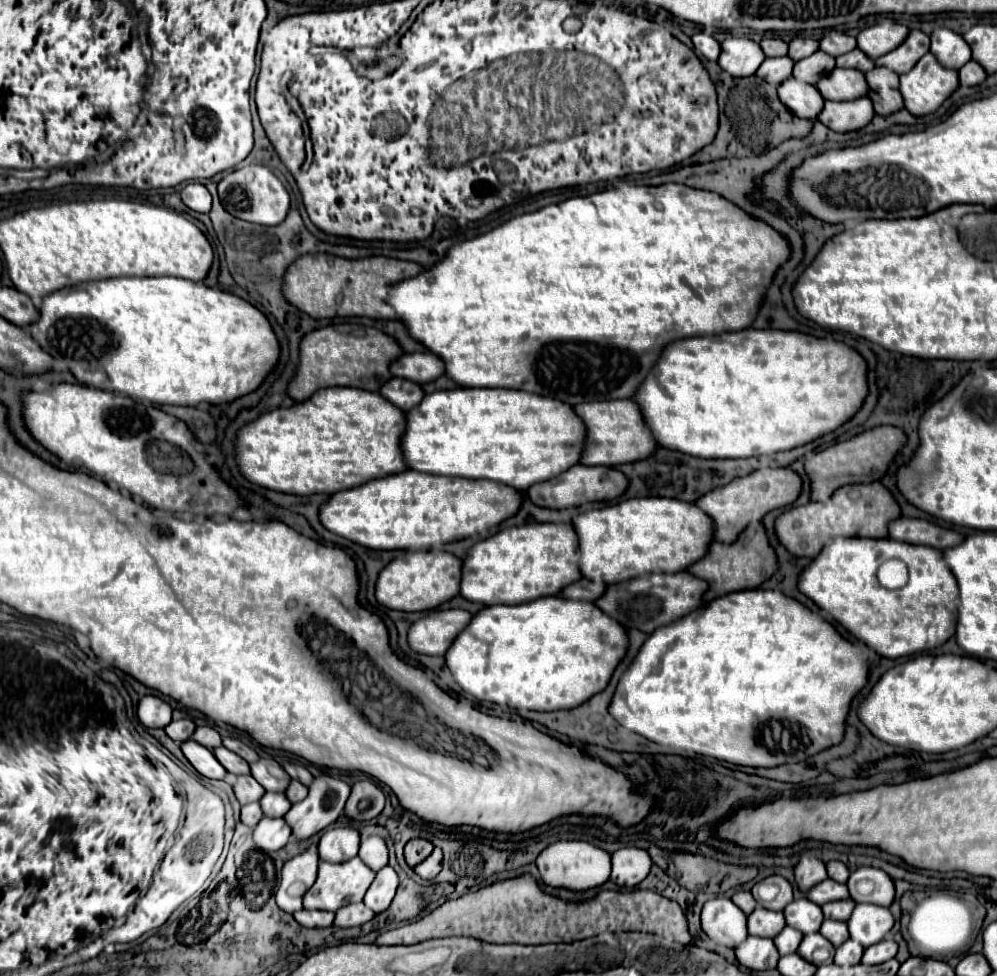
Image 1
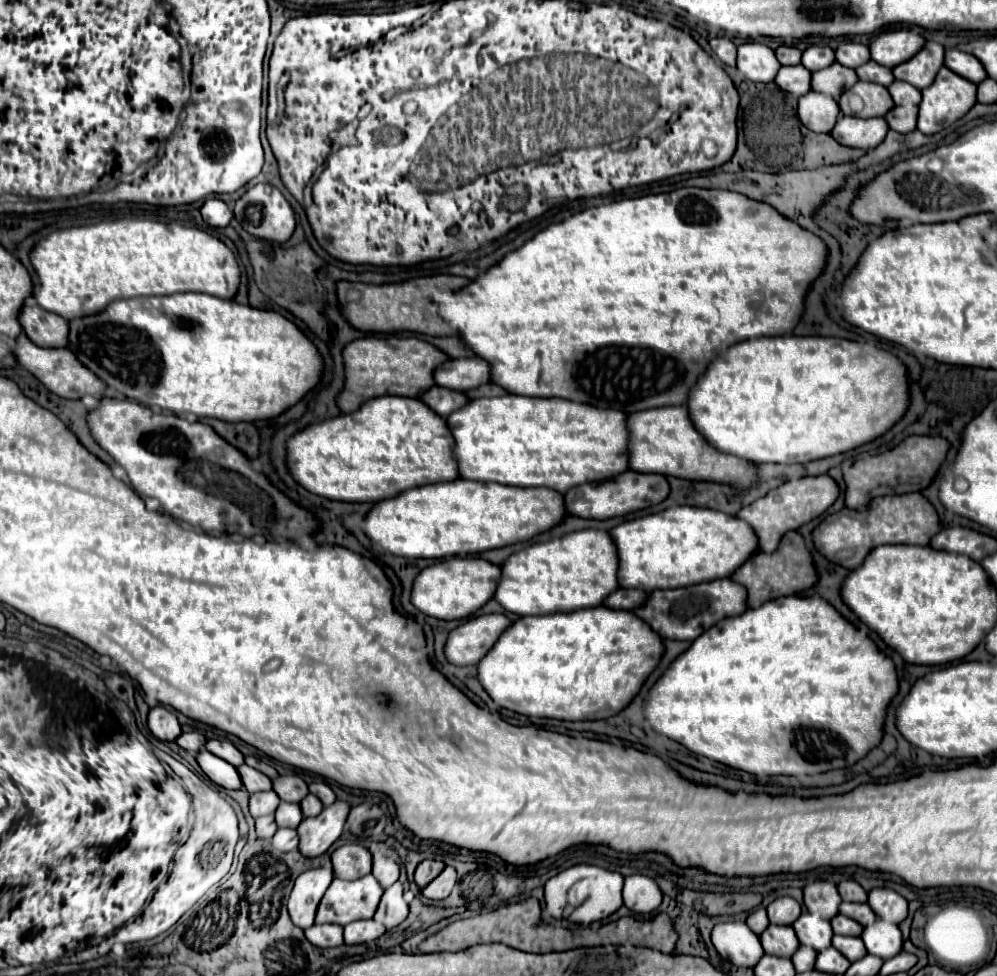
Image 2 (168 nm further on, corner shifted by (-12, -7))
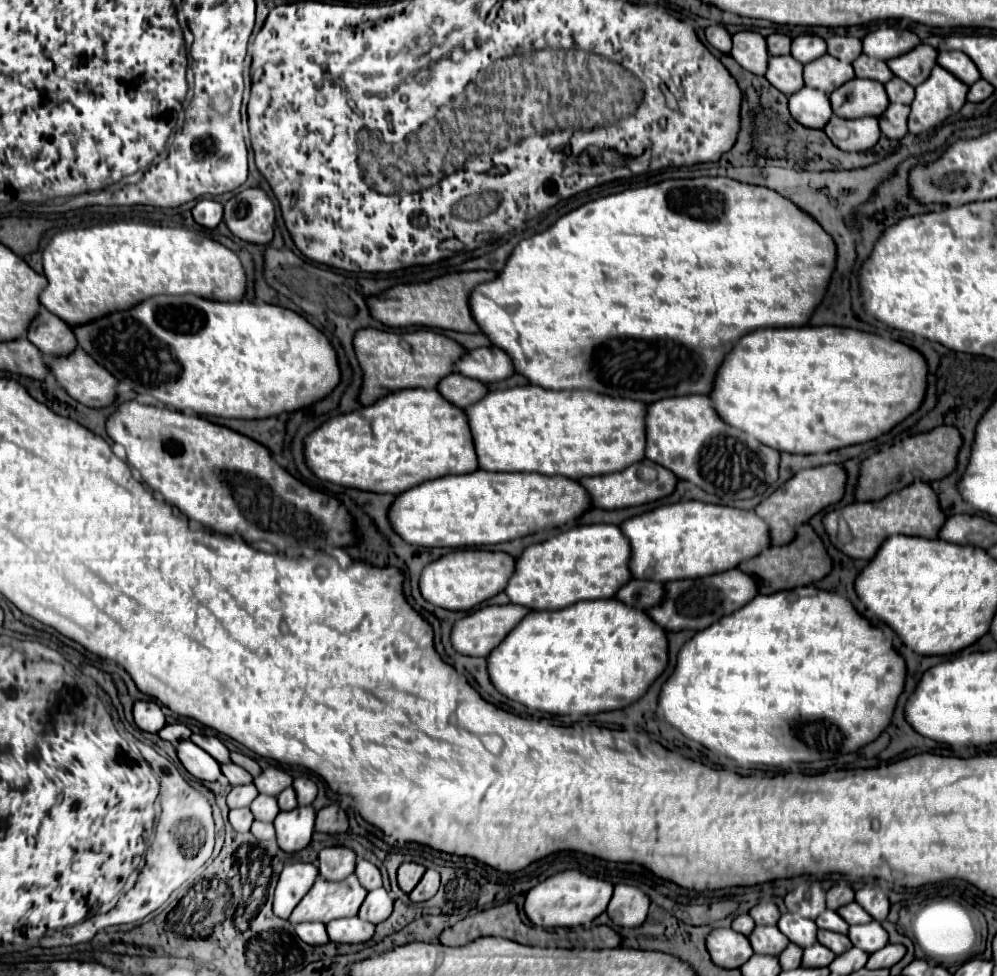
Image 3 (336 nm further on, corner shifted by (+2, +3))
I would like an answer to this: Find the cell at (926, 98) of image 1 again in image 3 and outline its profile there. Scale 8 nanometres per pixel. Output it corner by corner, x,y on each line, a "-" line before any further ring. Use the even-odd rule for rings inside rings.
934,66
930,78
916,88
912,112
908,118
910,134
926,134
946,118
960,112
966,102
968,86
948,70

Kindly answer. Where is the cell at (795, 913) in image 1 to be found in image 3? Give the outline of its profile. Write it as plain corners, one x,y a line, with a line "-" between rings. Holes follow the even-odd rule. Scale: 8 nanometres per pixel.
792,912
782,914
778,920
778,928
790,942
794,942
800,948
816,944
816,932
818,932
816,924
808,918
802,918
800,914

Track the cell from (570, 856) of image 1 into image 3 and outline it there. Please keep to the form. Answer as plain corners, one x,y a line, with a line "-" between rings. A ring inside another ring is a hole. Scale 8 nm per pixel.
566,870
566,872
560,872
560,874
546,878
538,886
534,886
526,894
524,912
534,926
540,926
540,928
572,928
572,926
588,924
594,918
598,918
606,910
610,898
612,898
612,884
610,882
590,878
590,876
586,876
578,870

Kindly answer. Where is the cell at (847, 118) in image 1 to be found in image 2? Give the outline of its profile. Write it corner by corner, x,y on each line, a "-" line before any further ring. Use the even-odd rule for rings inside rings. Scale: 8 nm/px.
842,114
830,134
844,146
870,150
884,140
886,132
888,124
884,118
854,118

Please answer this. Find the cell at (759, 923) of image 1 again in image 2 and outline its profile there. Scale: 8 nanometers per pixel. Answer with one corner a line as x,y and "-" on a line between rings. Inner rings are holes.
770,924
762,934
760,934
760,942
766,954
772,956
784,956
790,958
796,948
800,946
796,932
792,926
778,926
778,924

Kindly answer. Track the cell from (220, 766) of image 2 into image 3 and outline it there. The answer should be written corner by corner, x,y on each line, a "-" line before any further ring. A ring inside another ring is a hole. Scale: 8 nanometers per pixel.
186,740
180,742
176,746
176,756
182,762
182,766
186,768
186,772
202,782
210,782
210,780
218,780
222,776
220,772
220,764
206,754
202,748
198,748
194,742

